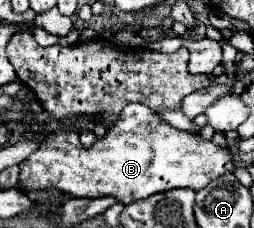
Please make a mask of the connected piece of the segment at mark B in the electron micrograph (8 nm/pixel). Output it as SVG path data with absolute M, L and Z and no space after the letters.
M126 104L122 110L118 122L114 128L106 132L104 138L96 140L96 144L90 150L84 150L80 146L80 134L78 132L56 132L48 134L40 148L32 152L22 164L20 164L20 188L28 190L48 190L58 188L64 194L80 196L80 198L102 198L112 196L122 204L132 204L136 200L148 198L158 192L168 192L174 188L190 188L194 192L202 190L210 180L216 180L218 176L234 172L234 158L228 148L216 146L212 140L202 140L200 136L192 132L178 130L170 126L166 120L158 116L158 112L150 110L144 104Z

